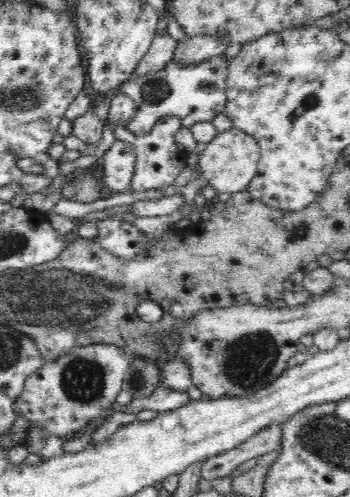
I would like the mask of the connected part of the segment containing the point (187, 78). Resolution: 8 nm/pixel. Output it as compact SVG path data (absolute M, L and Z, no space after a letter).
M217 55L191 67L178 67L176 63L169 62L160 71L129 79L118 90L137 104L137 113L128 128L135 135L145 135L163 115L177 116L182 121L182 127L187 128L201 121L212 121L215 115L225 111L225 79L229 62L224 55Z

